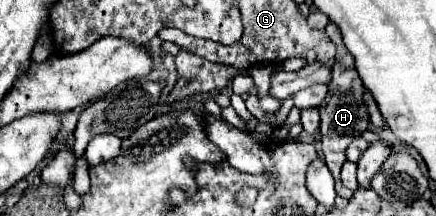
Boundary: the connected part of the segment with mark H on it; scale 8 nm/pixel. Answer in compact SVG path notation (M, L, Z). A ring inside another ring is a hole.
M330 21L325 30L336 46L336 56L334 67L332 67L332 81L328 83L328 97L320 105L320 117L322 117L322 121L320 121L322 153L324 153L324 161L326 161L328 169L332 171L332 175L336 179L336 193L340 197L344 197L344 199L350 199L354 193L342 185L342 181L340 181L340 167L346 161L346 153L344 153L346 147L352 143L352 139L362 137L362 133L368 127L368 111L366 111L368 107L364 105L364 99L362 99L362 93L364 93L362 79L358 77L354 59L346 49L338 27Z

